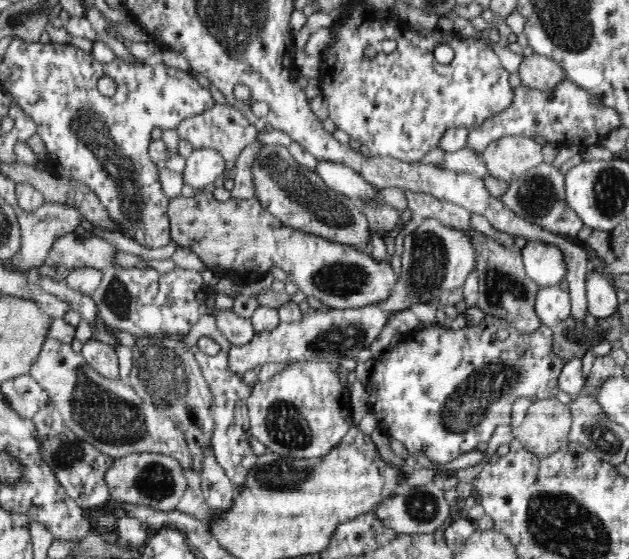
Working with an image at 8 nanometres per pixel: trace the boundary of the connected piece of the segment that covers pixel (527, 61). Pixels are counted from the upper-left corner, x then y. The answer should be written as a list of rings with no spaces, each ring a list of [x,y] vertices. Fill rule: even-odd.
[[[535,52],[524,56],[517,73],[522,86],[543,91],[551,91],[566,80],[566,71],[559,62]]]

